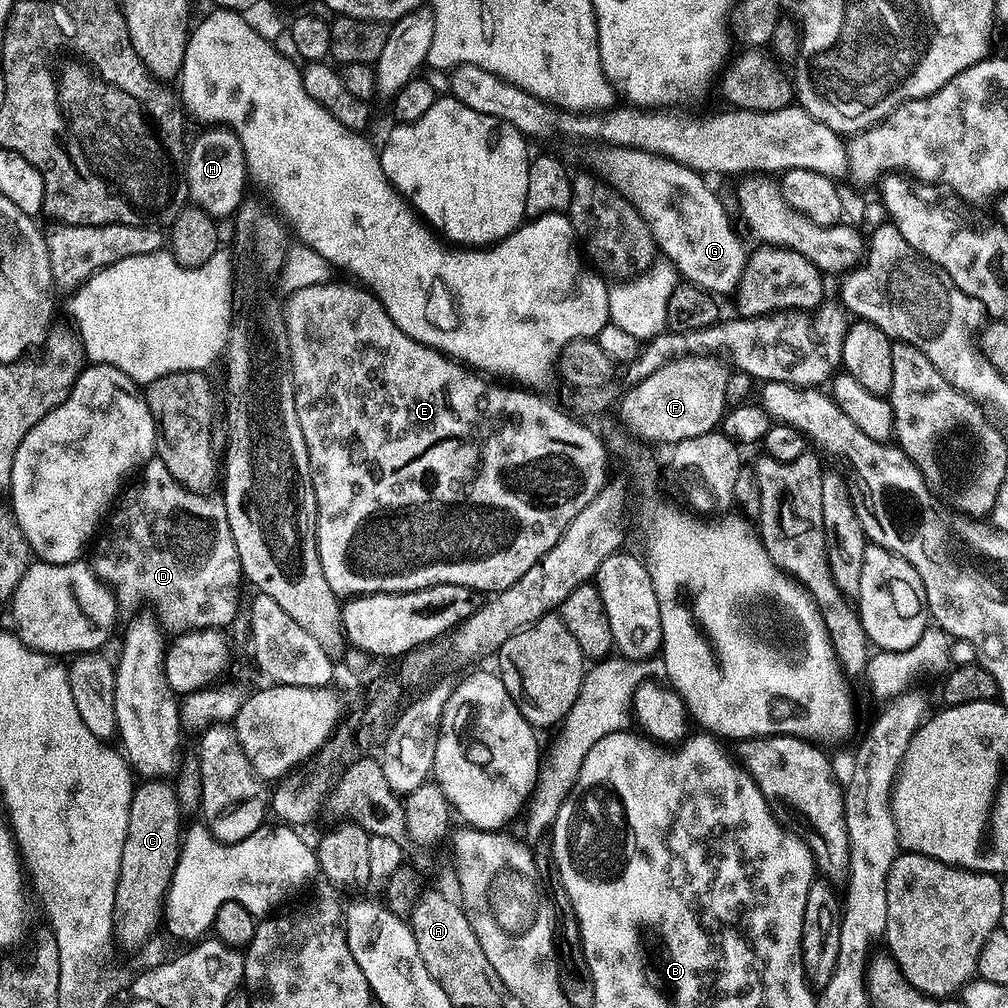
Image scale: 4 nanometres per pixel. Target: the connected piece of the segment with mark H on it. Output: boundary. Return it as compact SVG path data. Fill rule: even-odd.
M214 126L204 132L196 141L191 141L186 152L186 175L188 178L188 194L191 203L204 211L207 216L213 218L228 218L235 213L236 209L244 203L246 193L244 184L249 183L248 167L244 161L242 142L232 132L223 126Z

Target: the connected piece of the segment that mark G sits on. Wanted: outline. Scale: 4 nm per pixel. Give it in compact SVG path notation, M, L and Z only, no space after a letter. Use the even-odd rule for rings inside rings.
M589 144L592 145L580 156L588 167L585 169L597 180L615 188L623 200L634 206L651 228L663 259L673 264L687 283L711 294L733 293L740 284L748 254L732 228L723 202L704 181L707 179L665 156L637 148L619 148L616 144Z

